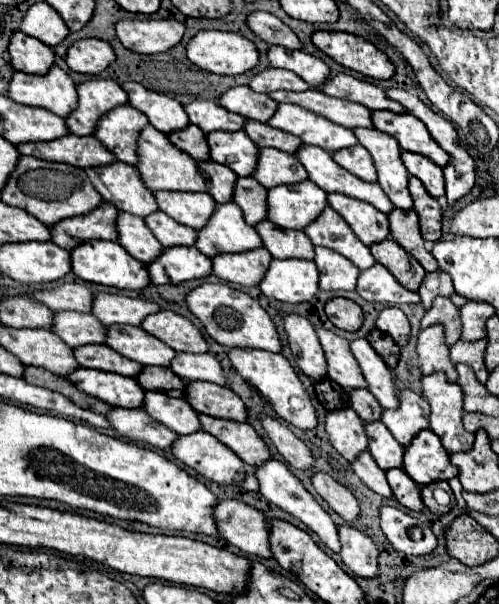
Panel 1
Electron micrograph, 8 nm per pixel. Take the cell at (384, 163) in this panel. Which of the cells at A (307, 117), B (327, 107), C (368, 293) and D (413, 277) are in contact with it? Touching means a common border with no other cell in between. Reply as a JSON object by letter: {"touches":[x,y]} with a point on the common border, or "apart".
{"A":{"touches":[355,135]},"B":{"touches":[363,127]},"C":"apart","D":"apart"}

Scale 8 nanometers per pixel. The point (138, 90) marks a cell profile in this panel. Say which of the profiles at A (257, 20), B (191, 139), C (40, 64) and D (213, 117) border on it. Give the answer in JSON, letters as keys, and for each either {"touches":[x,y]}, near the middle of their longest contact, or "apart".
{"A":"apart","B":{"touches":[179,129]},"C":"apart","D":{"touches":[187,114]}}

